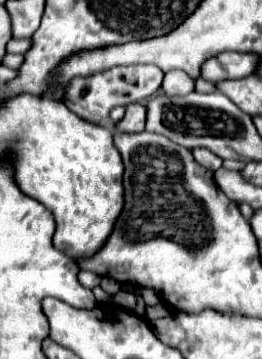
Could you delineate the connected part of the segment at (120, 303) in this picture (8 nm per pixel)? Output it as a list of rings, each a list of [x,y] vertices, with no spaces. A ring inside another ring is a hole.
[[[119,291],[113,296],[113,303],[120,308],[132,310],[137,303],[137,299],[133,292]]]

